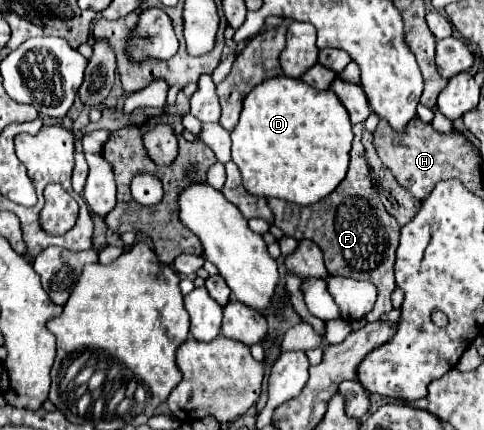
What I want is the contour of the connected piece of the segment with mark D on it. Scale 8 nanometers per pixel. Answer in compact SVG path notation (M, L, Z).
M279 75L259 83L245 97L241 119L231 133L231 141L233 161L237 163L243 175L243 185L249 193L257 197L277 197L297 205L311 205L329 195L343 181L349 165L353 133L349 115L333 91L317 91L301 79Z

